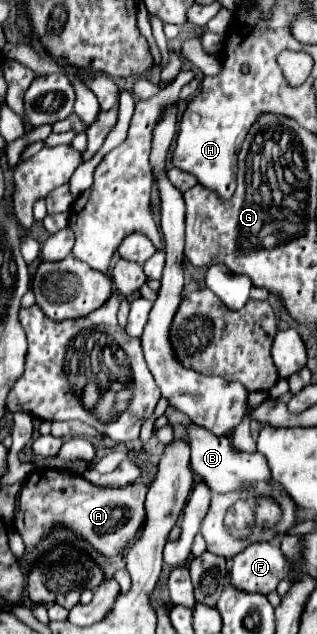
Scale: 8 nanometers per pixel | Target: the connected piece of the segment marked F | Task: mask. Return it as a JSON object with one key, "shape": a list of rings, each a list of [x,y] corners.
{"shape":[[[256,542],[238,554],[238,566],[232,566],[234,582],[230,584],[238,590],[258,592],[266,596],[268,592],[276,590],[286,572],[288,560],[280,548],[272,546],[270,542]]]}

